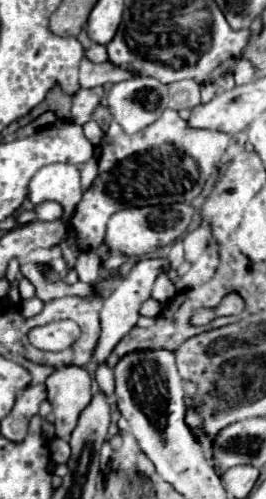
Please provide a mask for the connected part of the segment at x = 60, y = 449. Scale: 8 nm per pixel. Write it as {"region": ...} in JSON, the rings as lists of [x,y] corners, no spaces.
{"region":[[[53,439],[51,441],[51,459],[55,463],[67,463],[71,455],[71,447],[65,439]]]}

